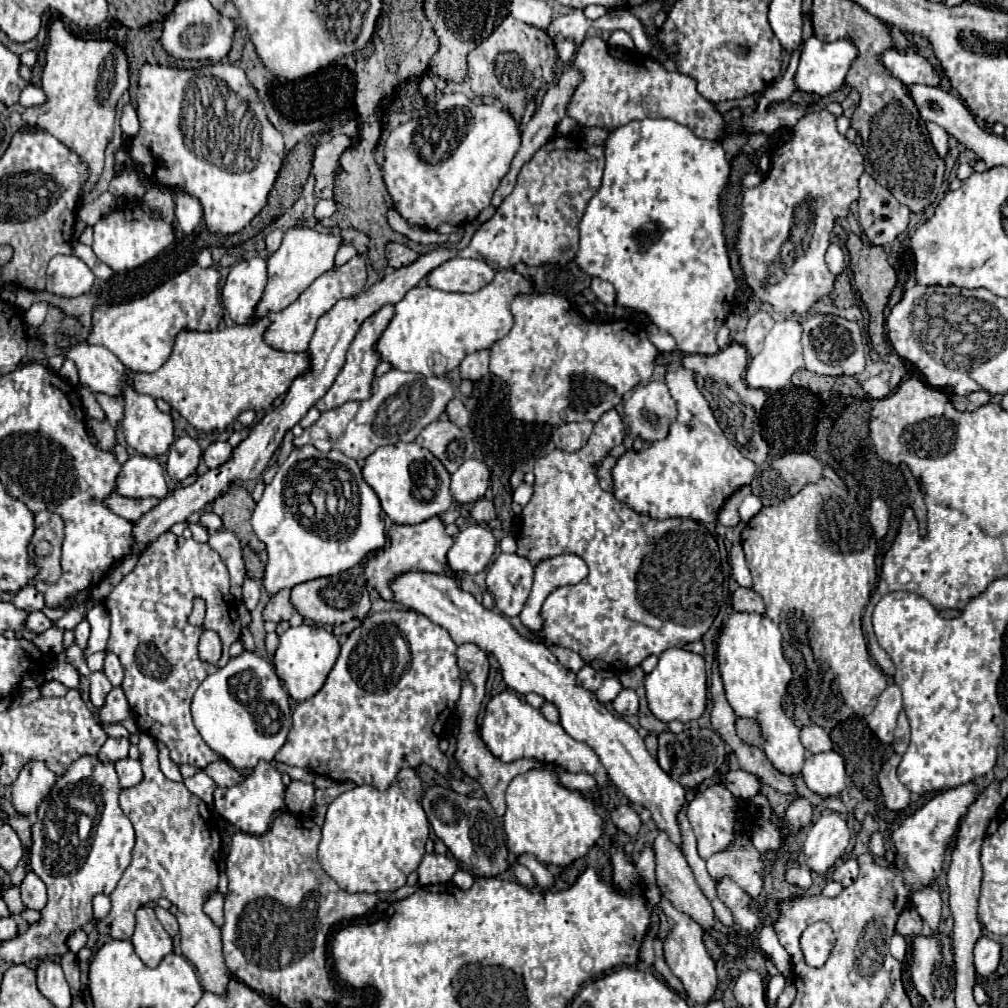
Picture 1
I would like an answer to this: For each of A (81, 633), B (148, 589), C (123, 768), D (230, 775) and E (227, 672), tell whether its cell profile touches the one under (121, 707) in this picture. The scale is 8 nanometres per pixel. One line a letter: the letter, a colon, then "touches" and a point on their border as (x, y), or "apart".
A: apart
B: touches (127, 701)
C: apart
D: apart
E: apart

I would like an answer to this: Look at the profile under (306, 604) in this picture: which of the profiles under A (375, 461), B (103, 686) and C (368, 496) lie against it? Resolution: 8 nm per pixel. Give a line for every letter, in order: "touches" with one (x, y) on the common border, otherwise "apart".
A: apart
B: apart
C: touches (320, 577)

